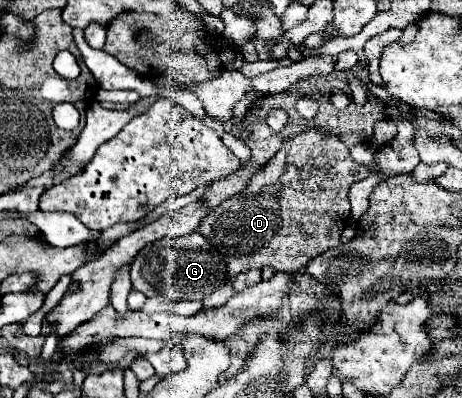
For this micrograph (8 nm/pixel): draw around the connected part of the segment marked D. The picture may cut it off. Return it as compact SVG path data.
M309 129L297 137L283 141L277 155L263 167L255 177L251 177L243 193L235 193L219 207L215 207L199 225L199 233L207 237L213 245L223 245L219 251L229 259L229 275L237 275L249 269L263 269L265 265L275 267L277 271L295 273L305 267L313 257L325 253L331 247L337 247L341 241L341 231L345 221L349 221L349 187L355 181L367 177L367 169L357 165L349 155L349 149L335 137L319 129Z

